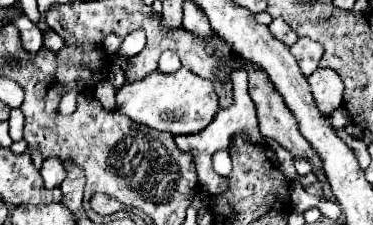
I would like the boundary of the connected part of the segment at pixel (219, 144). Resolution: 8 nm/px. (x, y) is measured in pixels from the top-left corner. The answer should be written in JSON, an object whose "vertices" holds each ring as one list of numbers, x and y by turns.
{"vertices":[[234,70,231,75,231,83,233,83,233,103,229,107,221,109,217,113,217,117,213,119,213,123,207,125,207,129,203,129,201,133,195,133,195,135,175,137,177,149,181,149,183,153,191,153,191,157,195,161,195,167,197,167,199,189,207,191,209,195,217,195,227,187,225,179,213,171,211,155,219,149,227,149,229,141,233,139,233,133,247,133,251,137,251,143,261,143,261,133,259,133,259,127,257,127,257,117,255,117,255,105,253,105,249,93,247,93,247,73,245,73,245,70]]}

